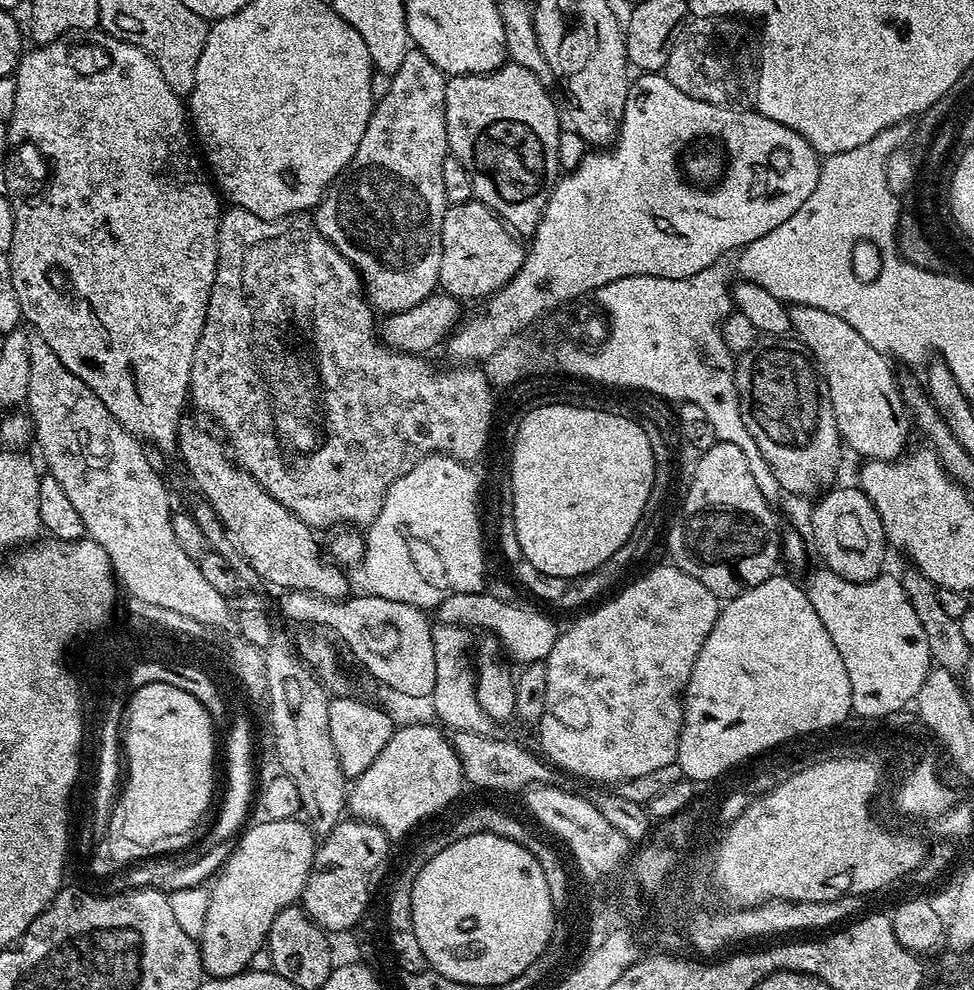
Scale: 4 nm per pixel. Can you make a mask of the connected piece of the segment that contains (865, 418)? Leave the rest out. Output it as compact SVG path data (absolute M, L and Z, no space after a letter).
M801 304L789 307L788 313L795 339L810 353L828 385L841 441L847 447L849 444L864 460L900 459L909 447L910 413L900 397L898 376L896 380L888 365L889 357L874 350L874 346L870 346L850 322L842 322L838 314L826 314L826 310Z

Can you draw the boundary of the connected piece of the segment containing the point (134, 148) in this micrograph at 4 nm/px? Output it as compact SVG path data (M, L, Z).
M89 30L73 32L33 49L33 52L25 51L16 64L14 75L18 95L14 97L12 119L7 121L8 138L11 142L36 140L44 152L52 152L52 156L56 156L56 180L52 180L52 188L48 188L48 196L44 196L44 200L32 200L32 204L24 204L24 208L20 208L20 224L14 224L14 238L10 238L7 254L14 294L18 294L20 315L27 323L28 320L32 323L31 331L41 336L46 346L58 354L58 362L62 362L70 374L82 378L82 382L86 382L86 386L90 386L90 390L102 398L102 406L114 414L116 421L129 434L149 445L157 444L164 452L175 453L181 435L180 415L189 399L194 350L206 322L208 299L216 277L216 239L222 215L221 197L213 181L206 175L201 157L194 148L192 153L188 145L190 124L181 97L170 90L166 78L162 78L162 70L158 70L156 63L141 48L129 44L127 40L109 36L103 30Z

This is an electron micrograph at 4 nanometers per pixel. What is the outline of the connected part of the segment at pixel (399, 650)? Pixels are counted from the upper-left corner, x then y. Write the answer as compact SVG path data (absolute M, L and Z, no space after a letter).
M287 589L279 596L278 606L281 612L301 625L318 628L330 628L352 652L353 656L366 668L367 672L382 682L392 691L408 698L429 699L436 679L435 652L432 650L432 622L426 618L427 613L412 604L393 602L371 594L364 596L347 596L343 600L330 600L312 592Z

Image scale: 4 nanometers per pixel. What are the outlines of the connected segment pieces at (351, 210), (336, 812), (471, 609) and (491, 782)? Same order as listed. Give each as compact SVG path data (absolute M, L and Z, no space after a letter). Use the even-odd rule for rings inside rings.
M409 50L406 58L402 58L402 66L398 66L398 70L392 75L390 90L385 96L381 96L375 101L372 117L366 126L366 134L362 134L362 142L358 142L358 150L354 154L354 158L350 158L348 165L344 167L337 180L329 186L328 191L324 193L320 203L314 209L316 229L356 267L356 271L365 280L369 303L377 311L382 310L384 314L412 309L425 298L433 295L439 287L440 263L442 262L442 222L444 221L444 212L450 206L446 198L446 190L442 186L442 162L450 154L448 135L446 134L447 85L448 77L444 75L442 70L438 70L438 66L434 66L434 62L430 62L430 58L426 58L426 54Z
M273 631L270 642L263 649L266 668L266 700L270 702L270 728L272 742L280 764L279 769L294 782L300 794L301 809L305 812L305 819L309 822L313 833L320 838L329 836L343 819L347 807L348 782L344 771L341 770L337 756L334 754L334 744L330 737L329 702L330 694L326 687L313 674L311 668L304 663L295 652L293 637Z
M471 592L470 594L451 595L437 605L437 621L441 625L461 626L468 630L482 628L492 632L502 644L505 652L518 664L545 661L556 637L553 620L542 612L524 608L519 604L500 600L492 592Z
M452 732L450 743L458 754L460 765L464 768L464 779L476 788L489 788L492 792L517 792L545 784L555 788L568 788L569 777L535 751L527 752L520 744L507 744L504 740L492 740L491 735L479 736L469 732Z

